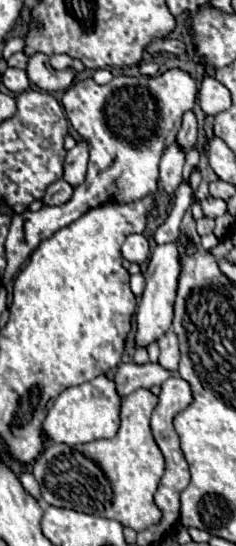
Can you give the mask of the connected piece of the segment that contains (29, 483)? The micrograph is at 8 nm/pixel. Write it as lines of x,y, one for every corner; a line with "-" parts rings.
22,472
20,482
22,482
22,486
26,488
26,492
28,492
30,496
34,496
38,502
42,502
42,494
38,492
38,482
34,480
34,476
32,476
30,472

